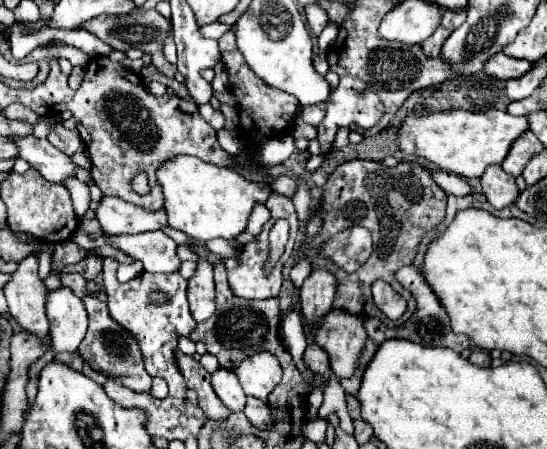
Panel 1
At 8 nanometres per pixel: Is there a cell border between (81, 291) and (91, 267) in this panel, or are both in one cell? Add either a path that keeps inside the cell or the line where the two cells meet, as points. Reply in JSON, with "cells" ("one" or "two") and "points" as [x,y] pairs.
{"cells":"two","points":[[61,276],[68,275],[70,274],[70,272],[77,272],[80,273],[88,281]]}

